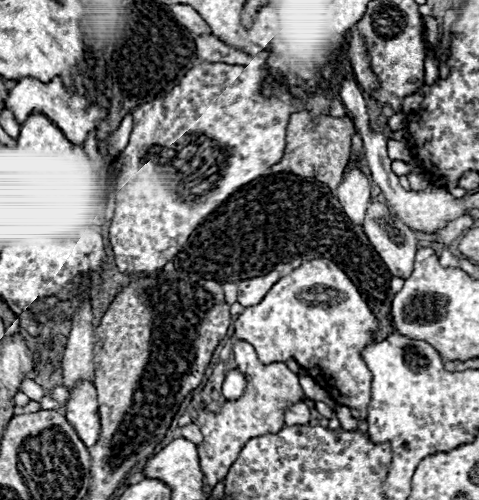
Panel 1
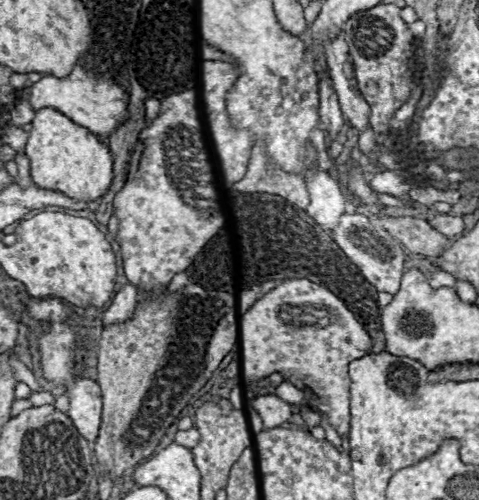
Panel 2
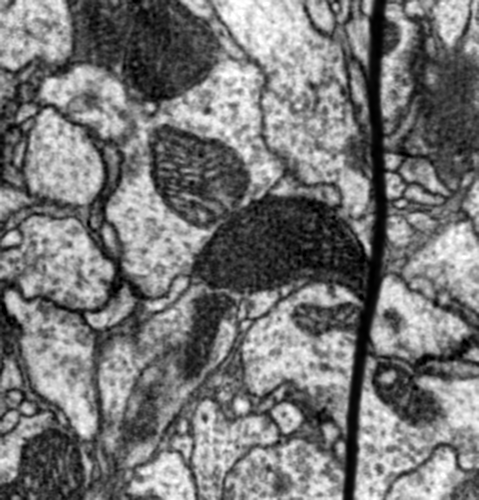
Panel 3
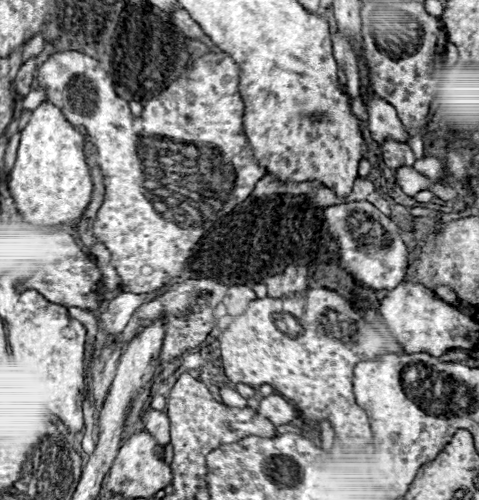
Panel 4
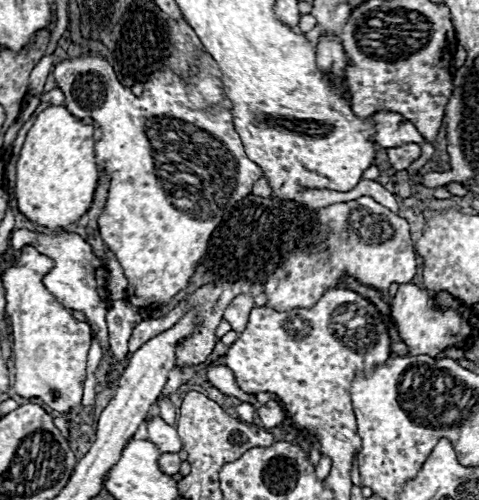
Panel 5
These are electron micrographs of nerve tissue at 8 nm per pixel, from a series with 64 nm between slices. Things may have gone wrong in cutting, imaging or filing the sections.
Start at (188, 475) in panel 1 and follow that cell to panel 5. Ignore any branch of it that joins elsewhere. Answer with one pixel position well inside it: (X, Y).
(138, 481)

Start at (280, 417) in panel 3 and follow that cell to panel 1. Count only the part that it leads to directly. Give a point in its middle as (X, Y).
(299, 414)

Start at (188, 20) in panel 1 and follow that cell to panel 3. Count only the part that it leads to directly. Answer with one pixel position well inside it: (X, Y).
(195, 3)

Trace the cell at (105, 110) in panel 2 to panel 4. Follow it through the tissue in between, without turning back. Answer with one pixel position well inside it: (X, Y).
(176, 180)

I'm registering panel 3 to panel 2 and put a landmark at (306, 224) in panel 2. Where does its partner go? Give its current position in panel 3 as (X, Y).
(337, 226)

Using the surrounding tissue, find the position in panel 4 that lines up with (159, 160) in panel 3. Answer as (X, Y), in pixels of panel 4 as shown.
(149, 171)

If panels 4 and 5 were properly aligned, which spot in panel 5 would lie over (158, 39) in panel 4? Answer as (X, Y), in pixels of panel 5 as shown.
(154, 29)

